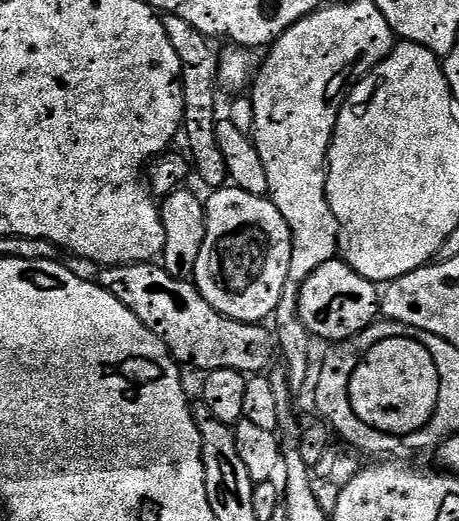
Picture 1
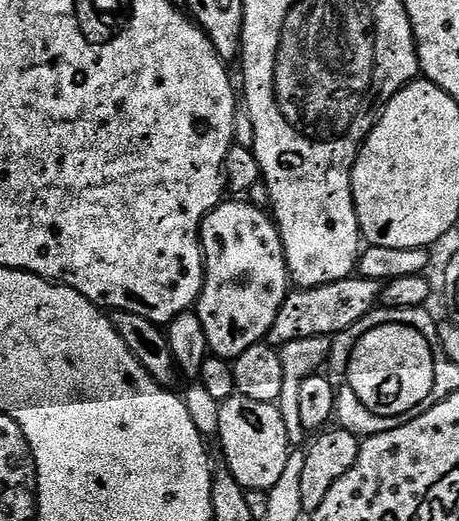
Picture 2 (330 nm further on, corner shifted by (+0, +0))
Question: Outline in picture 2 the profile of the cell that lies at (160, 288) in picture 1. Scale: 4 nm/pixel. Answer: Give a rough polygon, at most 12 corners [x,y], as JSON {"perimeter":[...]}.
{"perimeter":[[378,280],[292,290],[267,343],[334,337],[377,307]]}

